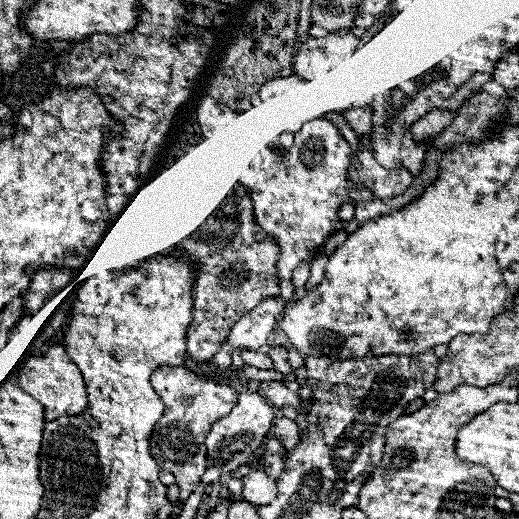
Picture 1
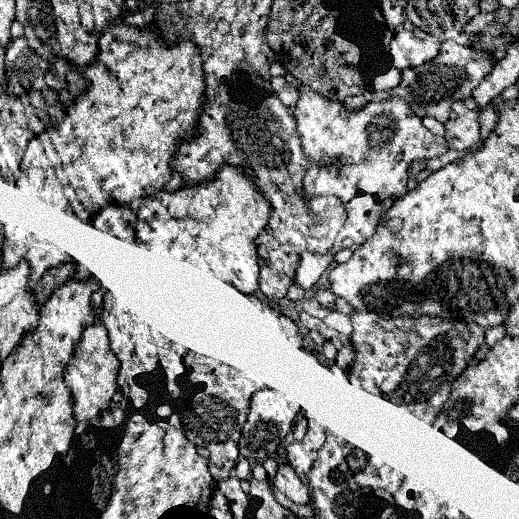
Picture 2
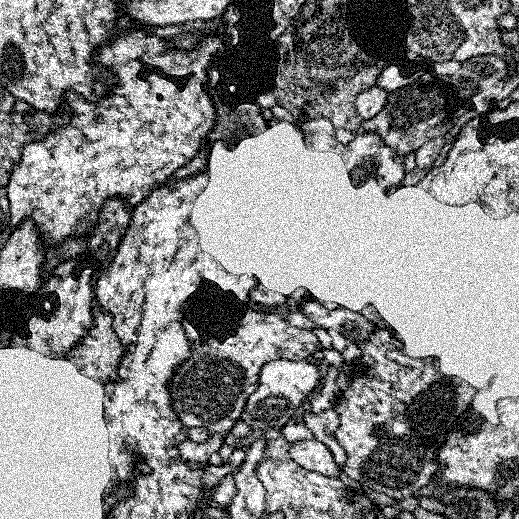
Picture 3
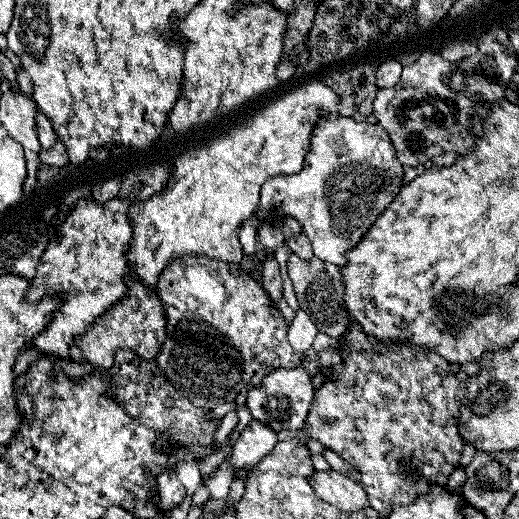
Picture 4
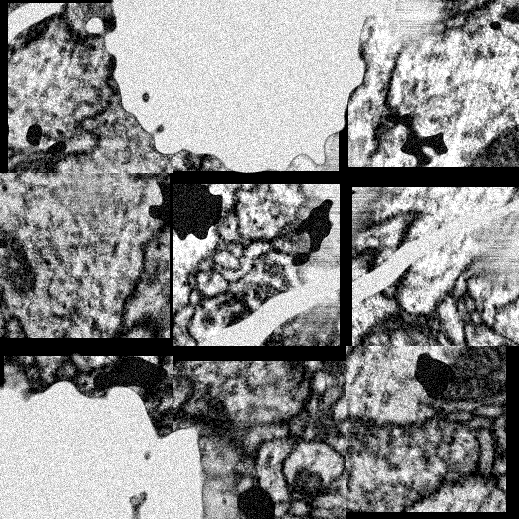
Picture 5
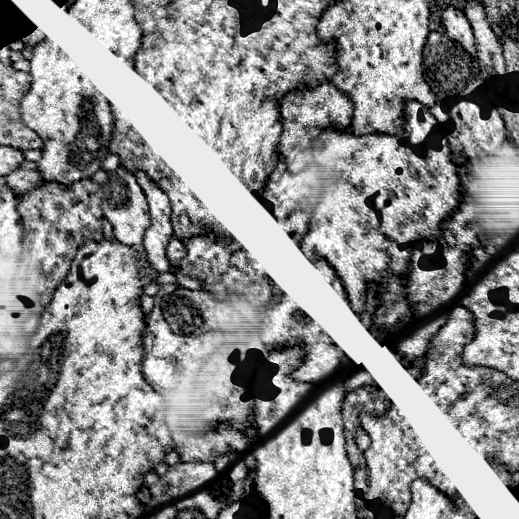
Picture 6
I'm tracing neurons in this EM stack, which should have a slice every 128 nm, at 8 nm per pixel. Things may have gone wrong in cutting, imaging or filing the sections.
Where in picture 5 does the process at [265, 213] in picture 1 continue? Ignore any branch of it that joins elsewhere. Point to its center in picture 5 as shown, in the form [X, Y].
[378, 35]

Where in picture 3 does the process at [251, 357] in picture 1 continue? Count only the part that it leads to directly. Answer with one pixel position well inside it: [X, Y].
[345, 321]

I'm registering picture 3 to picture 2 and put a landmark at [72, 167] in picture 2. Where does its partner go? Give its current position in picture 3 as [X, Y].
[55, 177]

